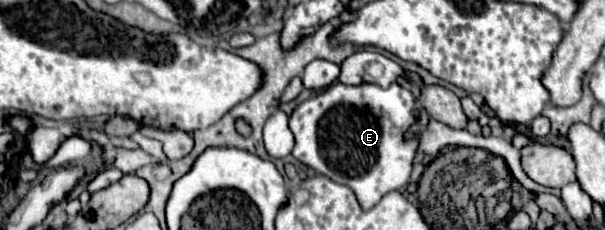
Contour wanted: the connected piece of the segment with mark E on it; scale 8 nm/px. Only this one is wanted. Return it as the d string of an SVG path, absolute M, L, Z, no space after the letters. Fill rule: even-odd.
M336 82L326 92L298 104L292 112L290 130L296 140L292 156L326 178L352 188L360 206L372 208L384 194L408 186L420 132L410 138L406 138L406 132L416 120L416 98L398 82L388 88L368 82L358 86Z

